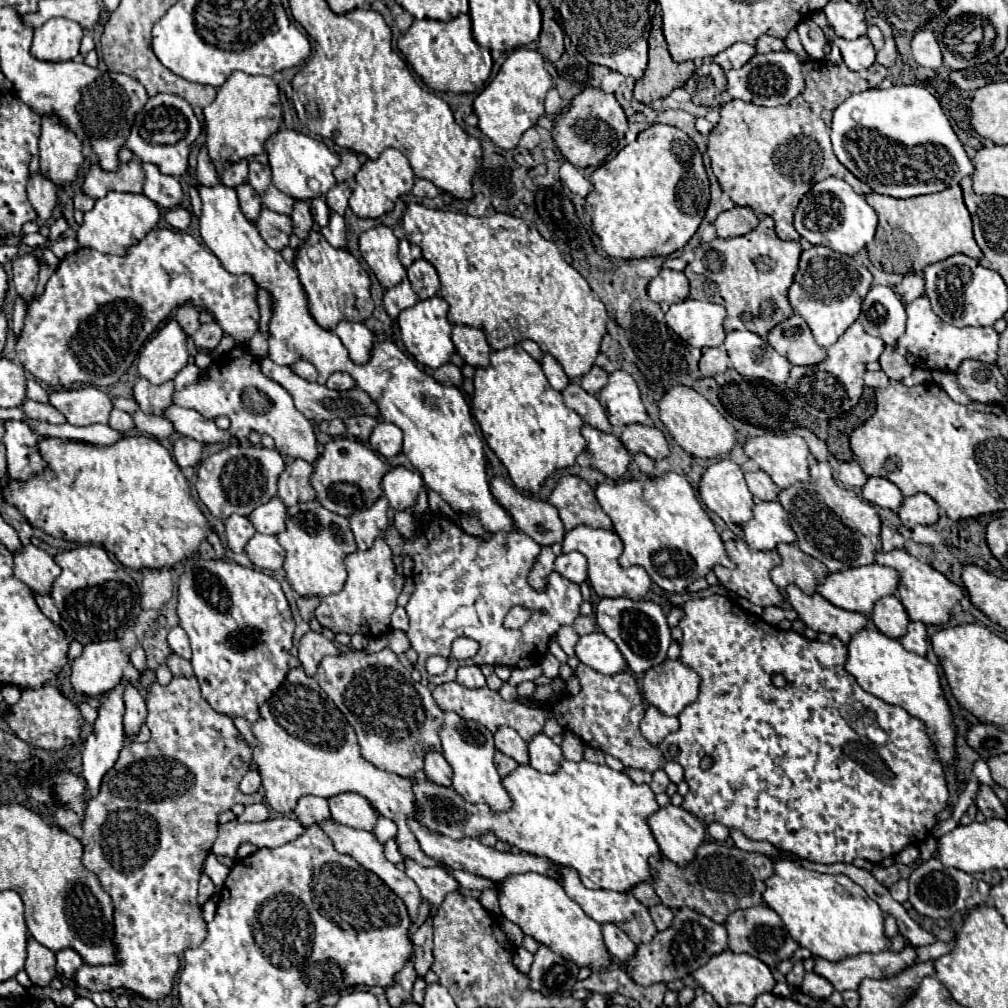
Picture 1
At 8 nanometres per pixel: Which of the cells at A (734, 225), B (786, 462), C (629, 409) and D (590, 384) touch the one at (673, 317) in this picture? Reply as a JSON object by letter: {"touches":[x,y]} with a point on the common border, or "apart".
{"A":"apart","B":"apart","C":"apart","D":"apart"}

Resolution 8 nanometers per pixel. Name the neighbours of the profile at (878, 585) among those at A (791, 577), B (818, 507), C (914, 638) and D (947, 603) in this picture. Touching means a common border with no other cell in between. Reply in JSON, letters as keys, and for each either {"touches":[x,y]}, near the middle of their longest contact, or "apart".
{"A":{"touches":[821,582]},"B":{"touches":[851,567]},"C":"apart","D":{"touches":[894,569]}}

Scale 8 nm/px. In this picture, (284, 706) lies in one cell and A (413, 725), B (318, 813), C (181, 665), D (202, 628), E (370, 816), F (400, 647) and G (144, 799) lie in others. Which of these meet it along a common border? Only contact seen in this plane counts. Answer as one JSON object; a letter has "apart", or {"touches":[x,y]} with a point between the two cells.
{"A":{"touches":[356,734]},"B":{"touches":[307,795]},"C":"apart","D":{"touches":[263,703]},"E":{"touches":[360,795]},"F":"apart","G":{"touches":[243,740]}}

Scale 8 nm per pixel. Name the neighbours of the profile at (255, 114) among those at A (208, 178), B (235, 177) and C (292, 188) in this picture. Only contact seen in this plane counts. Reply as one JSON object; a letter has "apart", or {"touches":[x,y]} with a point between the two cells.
{"A":{"touches":[207,153]},"B":{"touches":[240,160]},"C":{"touches":[269,137]}}

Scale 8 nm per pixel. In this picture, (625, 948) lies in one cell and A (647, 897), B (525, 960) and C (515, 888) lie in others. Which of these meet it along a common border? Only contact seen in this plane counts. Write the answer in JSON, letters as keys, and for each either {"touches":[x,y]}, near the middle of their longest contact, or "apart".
{"A":"apart","B":"apart","C":{"touches":[605,944]}}

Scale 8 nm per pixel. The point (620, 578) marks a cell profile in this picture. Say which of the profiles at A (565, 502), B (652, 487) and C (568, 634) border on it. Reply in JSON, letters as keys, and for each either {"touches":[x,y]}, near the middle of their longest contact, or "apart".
{"A":{"touches":[590,527]},"B":{"touches":[631,565]},"C":"apart"}

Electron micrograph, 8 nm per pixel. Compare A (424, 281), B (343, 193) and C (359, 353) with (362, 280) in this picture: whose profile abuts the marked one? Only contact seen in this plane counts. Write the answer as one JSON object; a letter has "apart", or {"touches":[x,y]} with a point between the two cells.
{"A":"apart","B":"apart","C":{"touches":[348,321]}}

